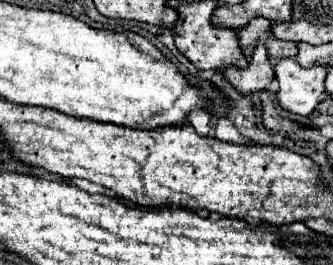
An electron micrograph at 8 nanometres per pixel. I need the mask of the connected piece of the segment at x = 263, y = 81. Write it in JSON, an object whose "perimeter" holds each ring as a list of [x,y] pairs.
{"perimeter":[[[263,42],[255,44],[253,56],[245,70],[227,68],[223,72],[223,76],[243,96],[265,90],[269,86],[269,82],[275,78],[275,74],[273,74],[273,62],[267,58],[267,50],[265,50]]]}

